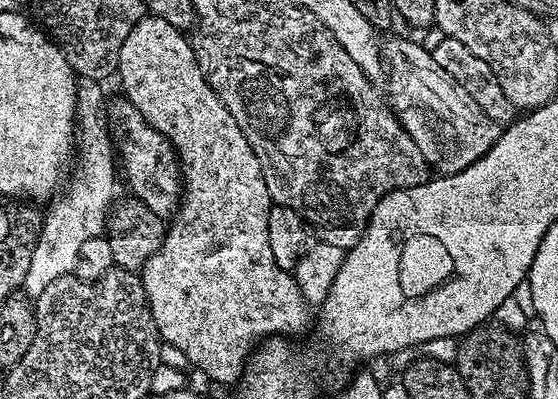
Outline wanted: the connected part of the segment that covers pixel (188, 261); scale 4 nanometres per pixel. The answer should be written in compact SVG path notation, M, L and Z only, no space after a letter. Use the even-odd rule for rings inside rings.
M143 16L134 25L132 32L128 32L128 40L124 40L124 48L120 48L116 74L117 77L122 77L123 91L121 90L121 93L126 101L131 102L144 116L144 120L148 120L148 124L152 124L152 128L156 128L174 147L176 162L184 179L184 189L180 195L178 209L169 219L162 246L143 264L140 271L146 299L152 316L156 320L158 335L162 337L163 343L169 349L171 346L172 349L179 350L200 373L207 374L212 381L237 383L246 373L246 367L261 338L270 340L274 338L273 334L298 334L305 328L306 321L309 318L311 321L312 318L311 307L304 300L293 273L282 270L280 264L276 264L276 259L272 257L272 244L268 244L268 212L272 203L268 196L268 188L264 184L264 176L260 172L260 160L256 160L256 152L252 152L248 140L244 140L244 132L240 132L236 120L232 120L232 112L228 112L226 105L218 99L216 92L212 92L205 76L202 75L202 70L198 67L198 55L191 39L183 31L172 28L168 20Z

